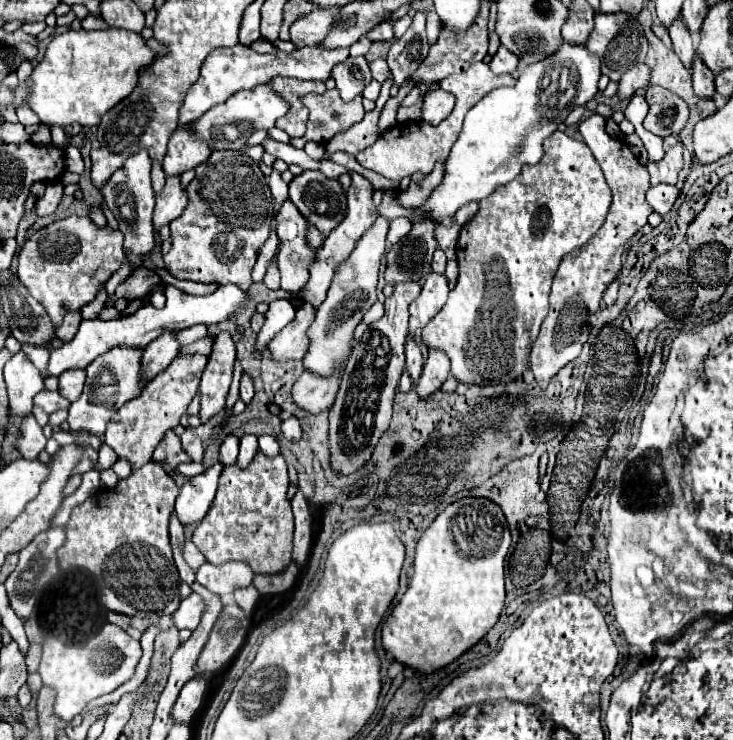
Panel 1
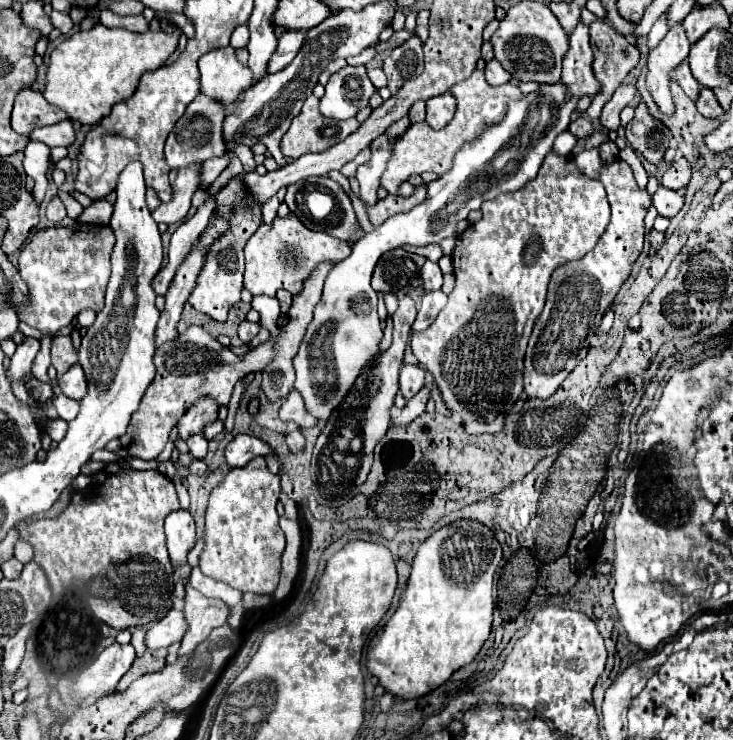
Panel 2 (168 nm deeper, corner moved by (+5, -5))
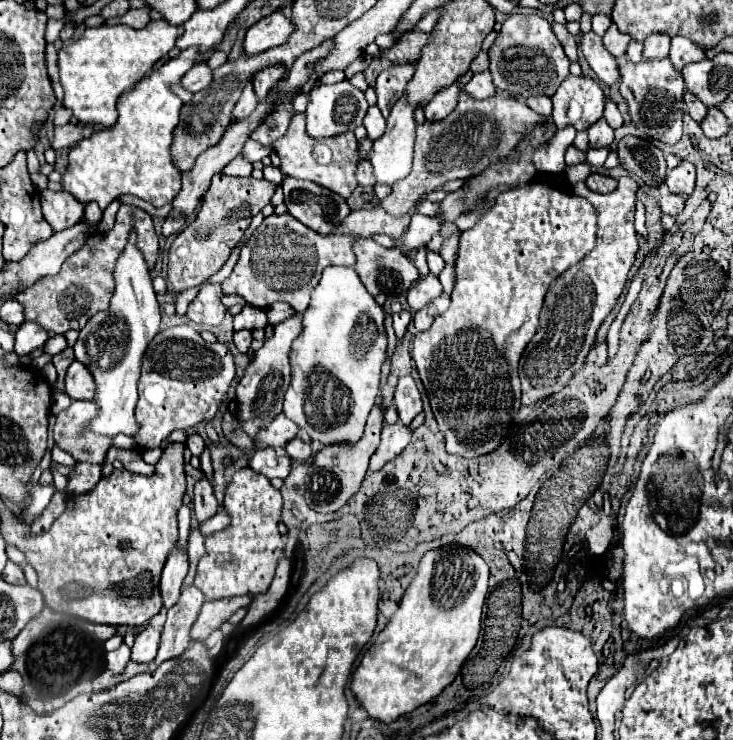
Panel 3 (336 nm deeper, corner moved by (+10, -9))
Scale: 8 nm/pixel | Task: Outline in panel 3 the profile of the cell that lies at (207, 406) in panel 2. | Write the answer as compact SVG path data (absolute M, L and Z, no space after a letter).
M184 444L168 446L154 464L152 476L130 470L114 470L88 494L68 496L64 514L54 520L46 534L30 536L26 524L20 524L10 512L4 512L2 536L8 544L16 544L20 550L24 550L26 562L36 570L40 592L52 610L78 616L94 624L112 626L144 626L162 610L162 596L158 586L160 572L166 564L168 552L172 552L178 540L176 512L182 506L182 496L186 492L182 452Z

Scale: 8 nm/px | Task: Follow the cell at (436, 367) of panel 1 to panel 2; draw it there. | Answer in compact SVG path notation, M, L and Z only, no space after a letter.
M425 384L425 388L421 388L421 392L417 392L413 396L413 400L409 400L405 404L405 408L401 410L401 416L395 418L395 424L397 426L403 426L403 424L409 424L411 420L415 420L419 414L425 412L425 404L429 400L429 390L431 390L431 384Z

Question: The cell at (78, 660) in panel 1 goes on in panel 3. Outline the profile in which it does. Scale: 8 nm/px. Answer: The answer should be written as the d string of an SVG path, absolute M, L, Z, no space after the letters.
M120 644L116 650L106 654L106 662L112 672L116 672L116 674L122 672L124 666L130 662L130 648L126 644Z

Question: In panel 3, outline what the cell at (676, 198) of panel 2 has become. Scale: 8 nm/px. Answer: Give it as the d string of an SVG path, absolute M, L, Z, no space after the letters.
M666 192L666 194L660 198L660 210L662 210L664 214L678 216L678 214L684 210L684 198L678 196L678 194Z

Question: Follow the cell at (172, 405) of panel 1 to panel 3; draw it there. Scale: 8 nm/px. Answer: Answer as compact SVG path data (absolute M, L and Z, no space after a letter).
M190 324L158 332L144 352L138 382L140 400L136 406L136 420L140 422L140 432L134 436L138 450L144 452L160 446L172 430L186 430L198 422L212 420L232 380L232 354L220 342L204 342Z

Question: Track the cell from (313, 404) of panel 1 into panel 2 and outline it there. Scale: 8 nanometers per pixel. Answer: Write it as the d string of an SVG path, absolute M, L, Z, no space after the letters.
M297 390L289 392L289 396L285 398L281 410L279 410L281 420L293 420L299 428L311 428L317 424L315 416L309 416L309 412L305 412L305 402L301 400L301 394Z

